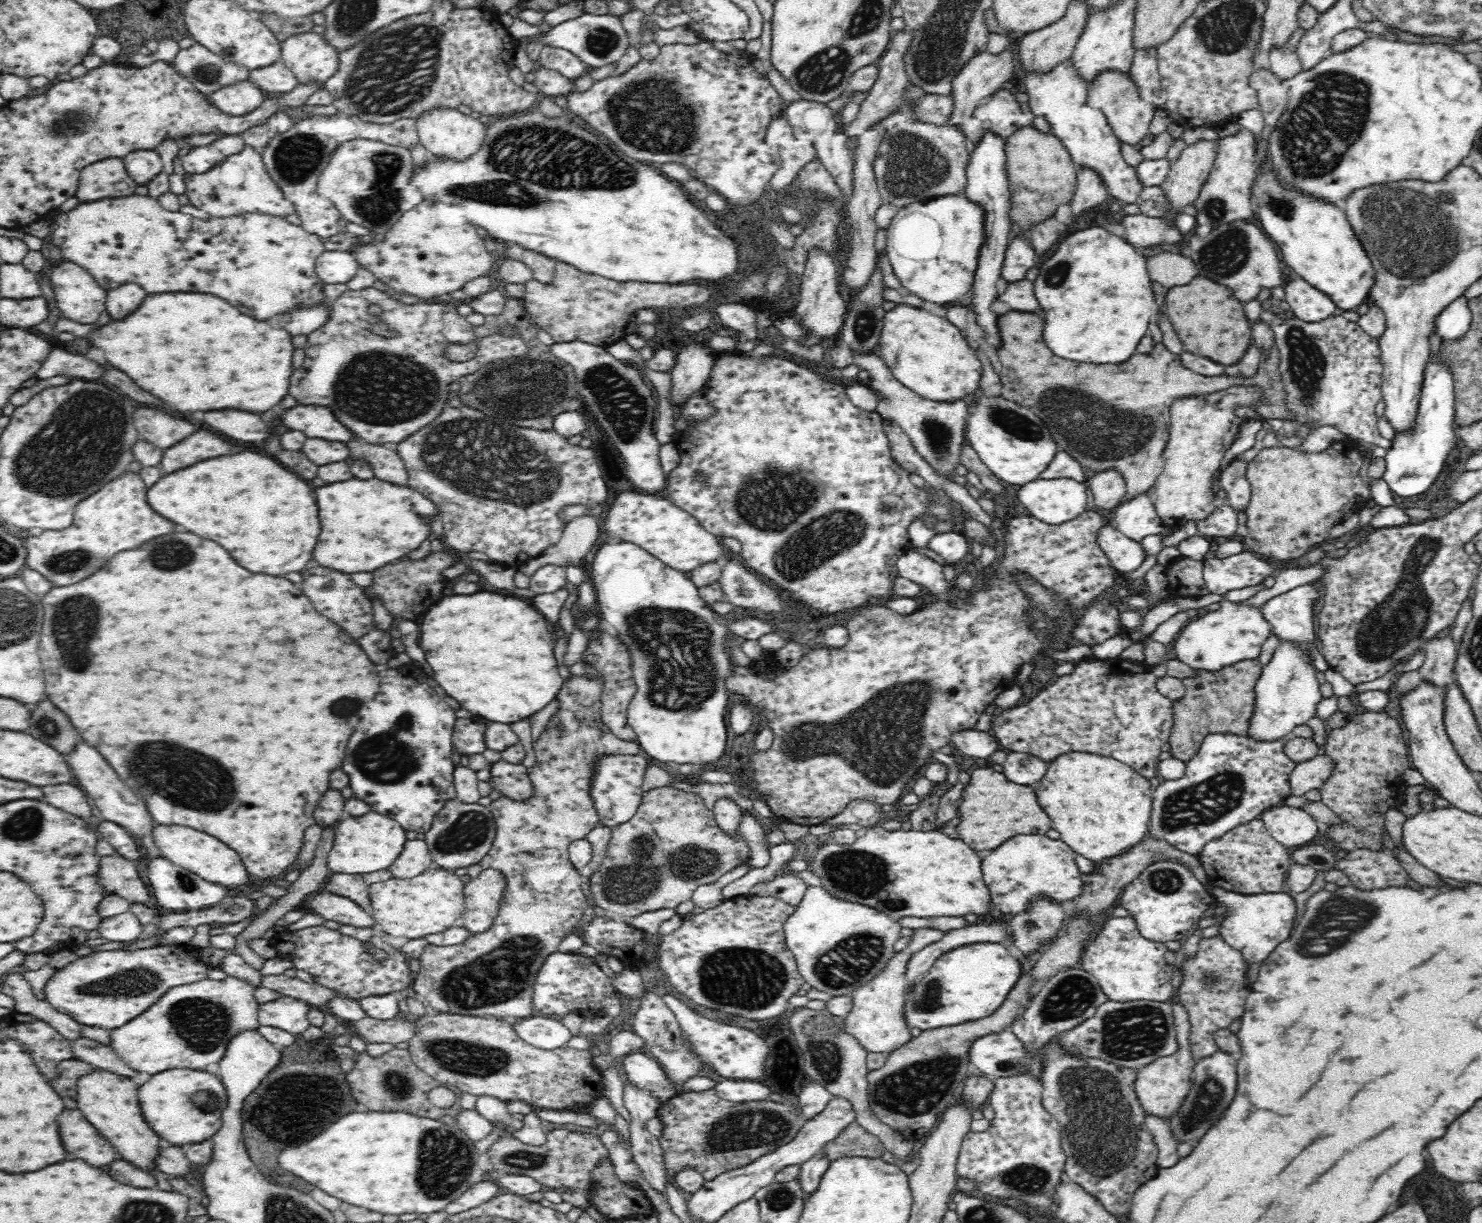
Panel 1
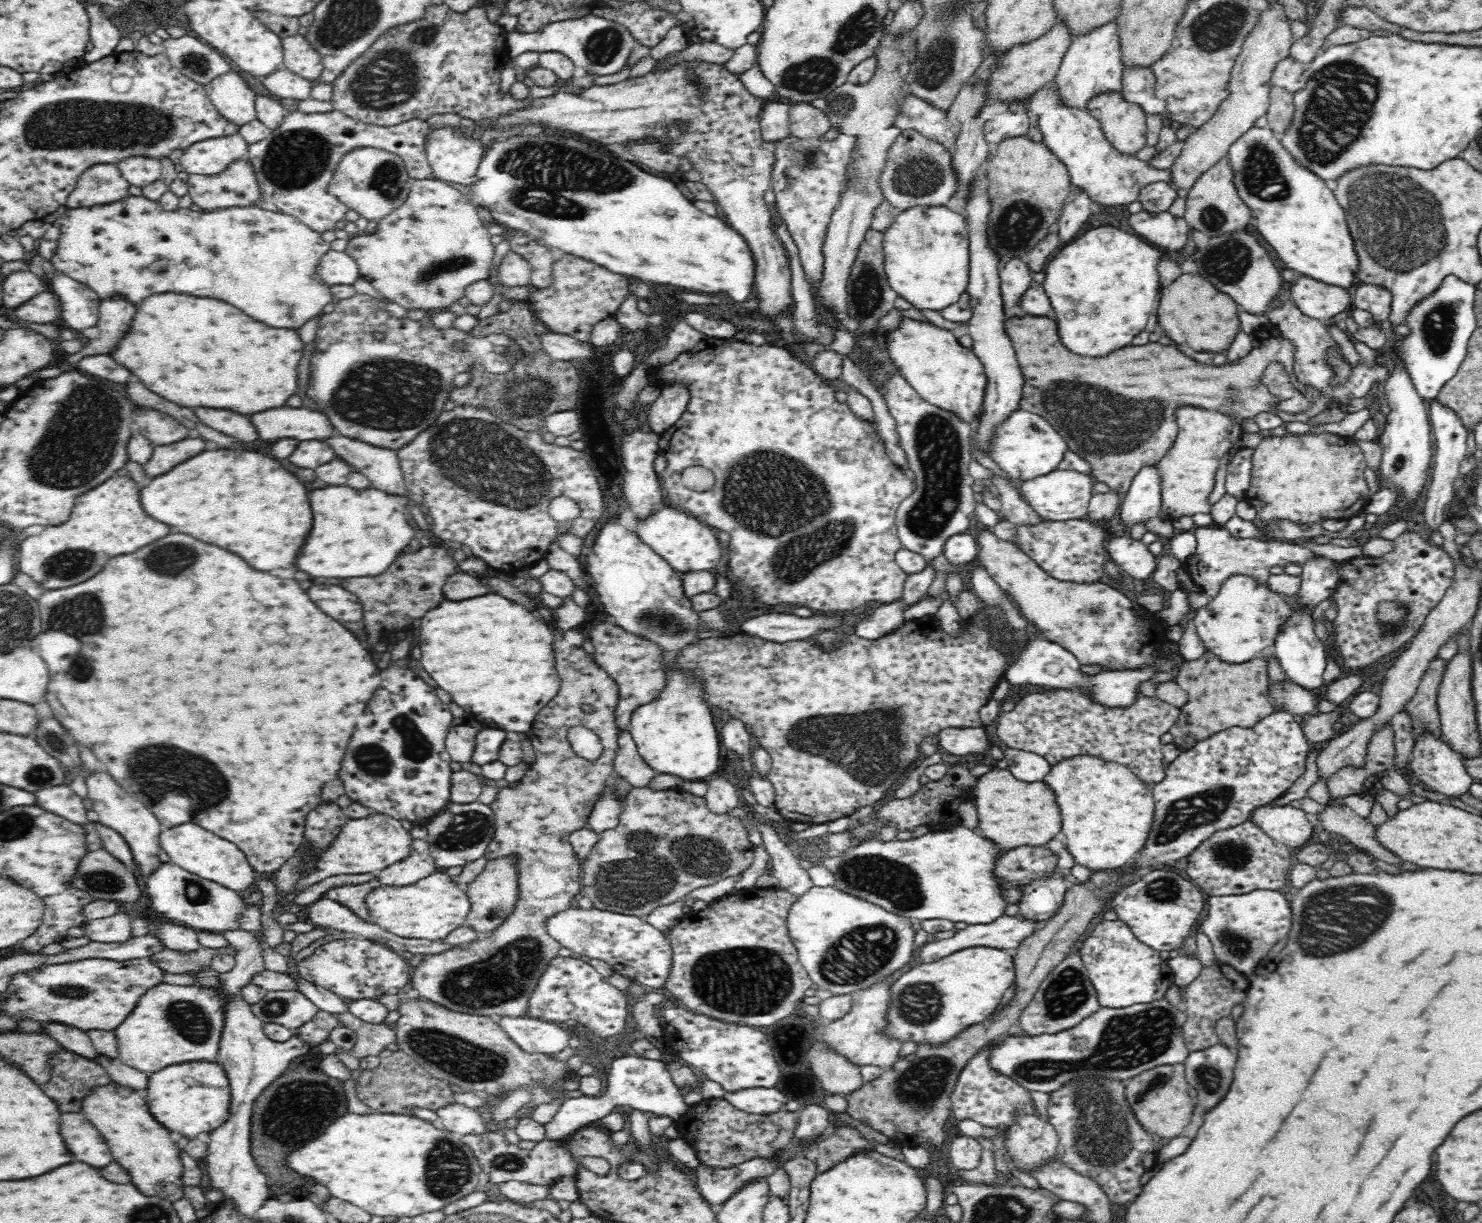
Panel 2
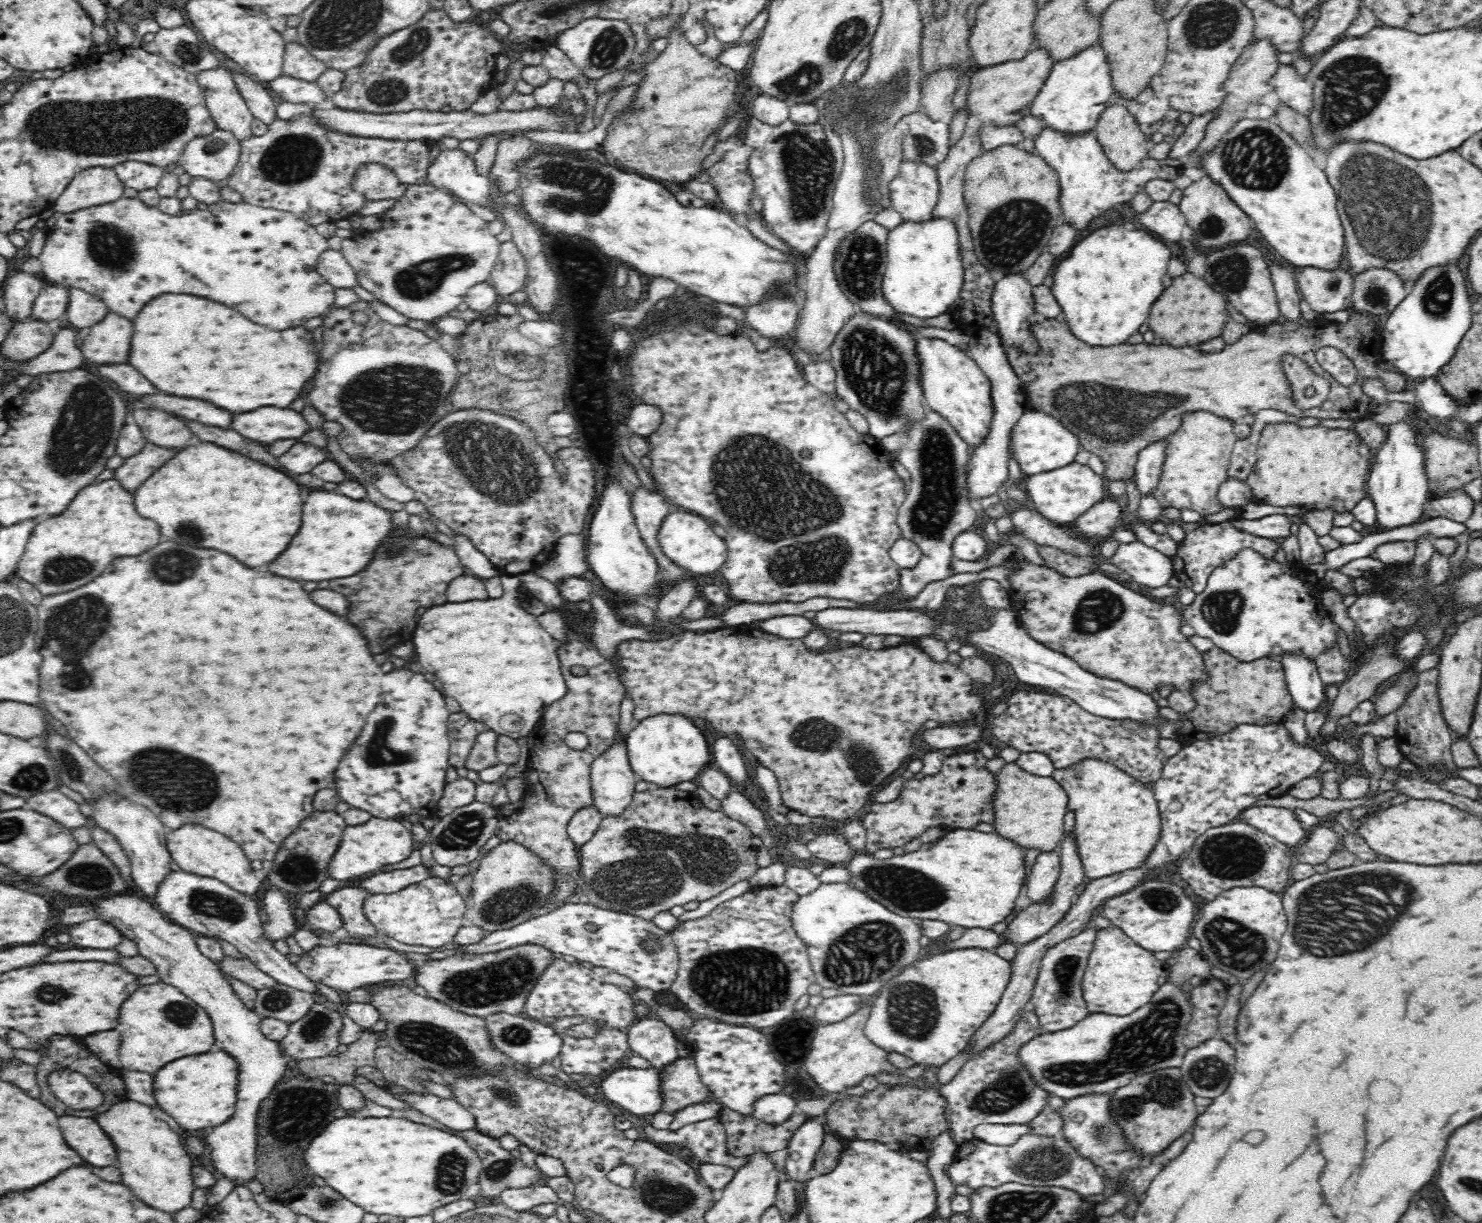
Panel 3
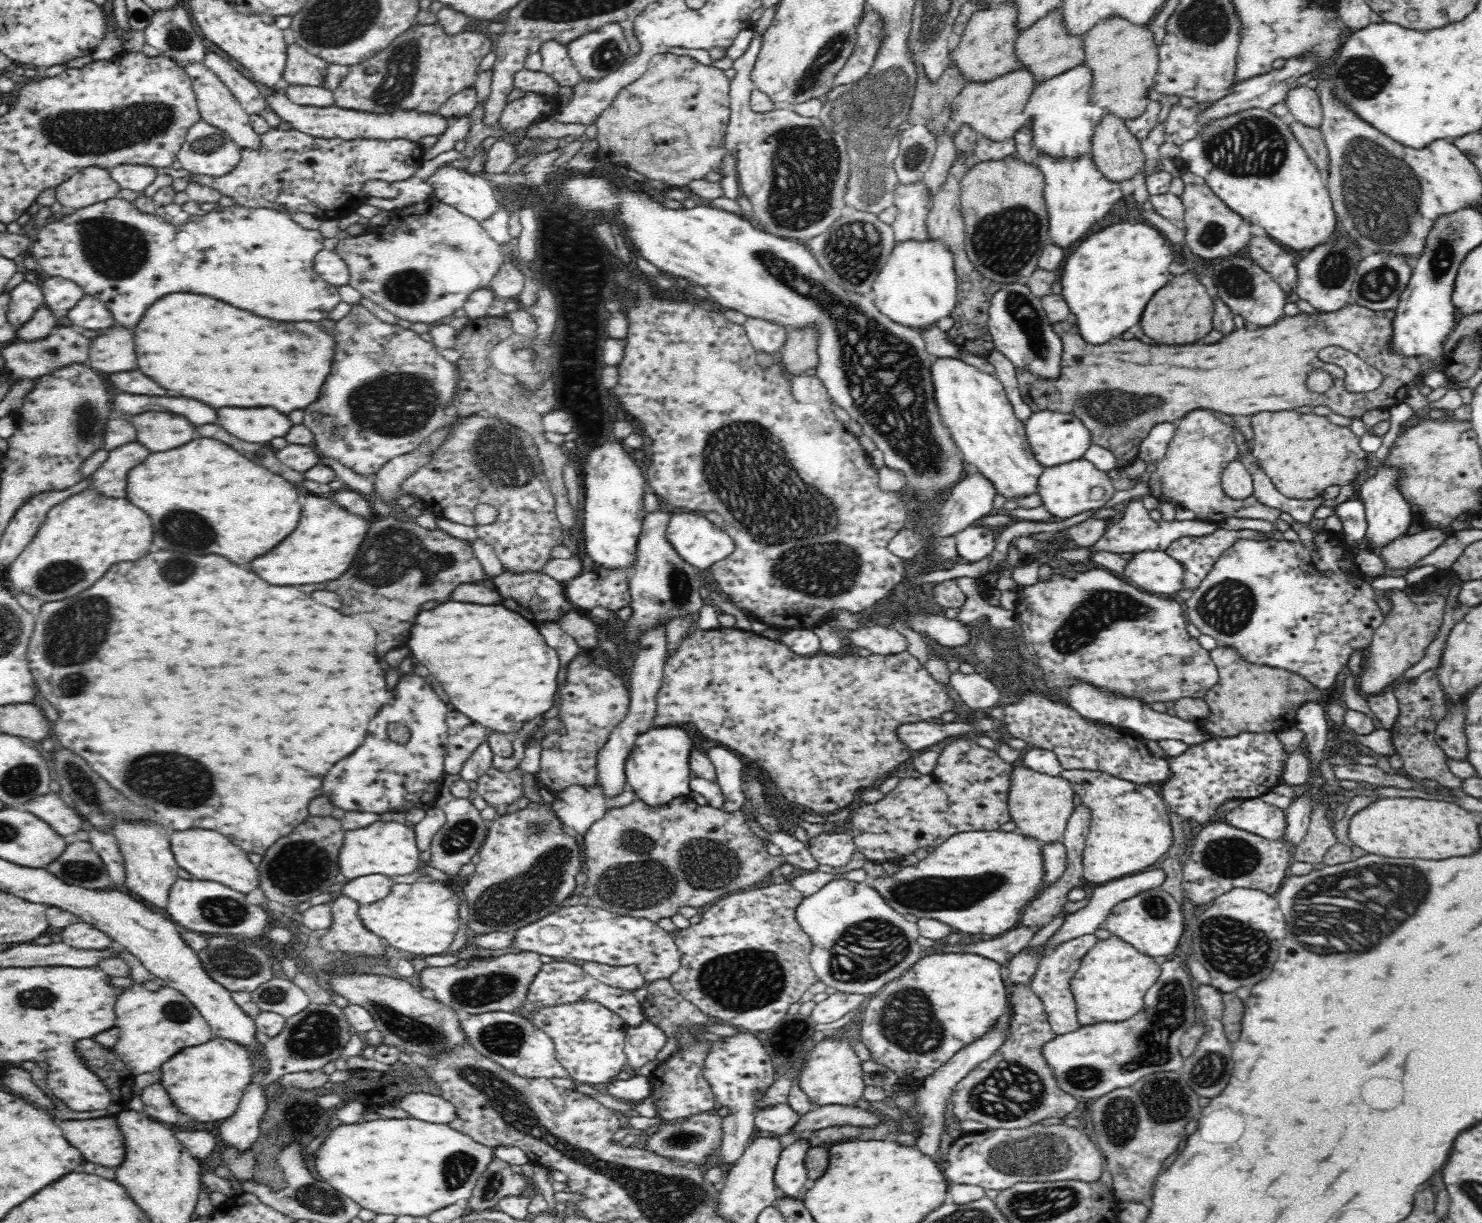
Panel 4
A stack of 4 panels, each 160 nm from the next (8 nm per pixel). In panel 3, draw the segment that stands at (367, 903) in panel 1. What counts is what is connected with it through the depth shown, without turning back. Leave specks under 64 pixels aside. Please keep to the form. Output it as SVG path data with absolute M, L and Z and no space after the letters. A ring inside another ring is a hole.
M357 885L336 889L323 896L323 899L340 913L343 927L351 936L362 938L362 936L374 936L377 931L364 914L363 904L369 895L369 890Z

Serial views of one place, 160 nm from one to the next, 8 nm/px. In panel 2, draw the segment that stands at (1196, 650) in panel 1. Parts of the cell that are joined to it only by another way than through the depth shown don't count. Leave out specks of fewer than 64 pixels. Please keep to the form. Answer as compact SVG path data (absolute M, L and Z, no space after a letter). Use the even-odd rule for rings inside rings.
M1232 575L1221 586L1220 594L1212 596L1206 608L1198 609L1193 622L1206 651L1212 651L1224 662L1239 665L1255 659L1261 650L1275 644L1276 634L1291 615L1292 608L1282 596L1276 596L1249 576Z

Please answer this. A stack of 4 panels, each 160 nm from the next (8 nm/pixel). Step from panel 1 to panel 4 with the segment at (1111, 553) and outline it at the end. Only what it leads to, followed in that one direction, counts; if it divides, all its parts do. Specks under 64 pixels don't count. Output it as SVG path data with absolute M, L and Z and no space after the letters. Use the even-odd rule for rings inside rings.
M1162 551L1138 552L1129 560L1123 575L1138 589L1153 595L1174 596L1185 589L1183 564Z

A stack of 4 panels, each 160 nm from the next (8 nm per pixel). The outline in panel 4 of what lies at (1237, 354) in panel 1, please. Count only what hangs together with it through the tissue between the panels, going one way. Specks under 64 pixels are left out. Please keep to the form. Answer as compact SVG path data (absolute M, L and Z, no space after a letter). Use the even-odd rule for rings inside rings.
M1194 274L1174 276L1170 284L1160 288L1152 296L1146 310L1142 312L1140 326L1146 336L1150 336L1160 344L1172 344L1172 346L1192 344L1212 330L1212 298L1206 296L1206 288L1194 278ZM1190 294L1202 294L1202 296L1190 296Z

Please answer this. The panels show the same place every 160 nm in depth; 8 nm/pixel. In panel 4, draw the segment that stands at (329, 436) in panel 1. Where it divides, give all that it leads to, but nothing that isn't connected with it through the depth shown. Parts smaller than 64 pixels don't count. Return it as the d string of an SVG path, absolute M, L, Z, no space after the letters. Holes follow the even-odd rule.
M216 408L216 424L226 428L232 436L248 442L268 442L276 436L284 436L292 422L272 408Z

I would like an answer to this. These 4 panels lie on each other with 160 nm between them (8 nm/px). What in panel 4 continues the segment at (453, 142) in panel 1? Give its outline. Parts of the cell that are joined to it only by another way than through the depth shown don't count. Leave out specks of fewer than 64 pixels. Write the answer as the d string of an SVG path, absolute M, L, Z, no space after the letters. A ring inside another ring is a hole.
M446 165L438 168L428 178L427 183L433 188L433 198L436 201L456 209L458 213L469 216L480 224L498 211L499 203L495 195L495 187L485 176L472 174L460 168Z

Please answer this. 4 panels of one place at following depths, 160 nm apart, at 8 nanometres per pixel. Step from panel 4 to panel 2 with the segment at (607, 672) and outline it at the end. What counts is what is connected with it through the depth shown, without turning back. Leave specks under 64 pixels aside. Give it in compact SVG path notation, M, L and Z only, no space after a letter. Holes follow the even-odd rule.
M574 629L566 631L566 632L558 632L556 634L556 642L554 642L554 650L556 650L556 670L558 670L558 674L560 674L560 694L556 694L556 698L544 708L544 710L540 710L540 714L536 717L534 724L529 732L529 736L531 738L531 744L533 746L534 752L536 754L536 759L534 762L529 765L528 771L526 771L525 775L518 781L518 784L515 788L504 787L499 789L497 792L495 799L493 802L489 804L492 811L494 811L495 818L495 831L490 841L489 847L487 848L486 854L484 854L484 858L488 861L490 859L505 857L508 854L515 854L516 858L516 870L518 873L516 874L516 878L519 881L519 898L516 900L516 905L514 906L514 910L502 925L498 926L498 928L492 930L488 934L480 934L479 938L476 938L474 942L468 942L466 945L456 945L451 946L448 950L444 950L444 952L440 952L440 954L424 954L421 962L412 969L411 973L411 981L412 988L415 988L419 992L419 996L422 999L432 1001L440 1006L444 1006L444 1008L453 1010L454 1012L461 1012L464 1014L477 1014L484 1015L493 1018L499 1017L510 1017L510 1018L518 1018L524 1017L527 1014L527 1006L529 1003L530 995L532 994L532 990L534 990L541 974L546 970L546 966L551 961L552 958L559 955L559 950L562 946L549 934L547 930L545 930L545 922L552 918L552 915L558 914L560 911L568 910L572 904L572 899L576 894L581 892L581 872L580 869L580 859L576 857L576 853L574 853L574 849L572 849L572 845L570 845L569 836L574 831L584 830L588 824L590 813L594 808L594 805L597 803L597 800L604 794L604 790L609 782L609 780L614 775L614 761L619 751L618 737L619 730L616 728L615 718L614 718L614 708L616 708L616 702L618 702L619 698L619 687L616 685L616 682L611 678L611 676L604 671L604 669L600 669L598 665L594 665L594 661L592 661L592 657L586 653L580 646L585 644L586 640L584 636L578 631L574 631ZM584 706L591 706L592 710L584 710ZM575 726L583 726L593 730L601 740L603 751L602 754L593 761L589 761L583 759L581 756L578 756L572 745L568 740L568 730Z

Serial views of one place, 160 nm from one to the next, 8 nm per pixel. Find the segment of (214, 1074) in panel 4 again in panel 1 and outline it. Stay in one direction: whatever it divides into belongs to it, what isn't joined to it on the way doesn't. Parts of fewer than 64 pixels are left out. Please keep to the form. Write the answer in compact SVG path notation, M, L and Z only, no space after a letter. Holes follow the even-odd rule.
M186 1068L166 1070L152 1076L146 1084L139 1086L138 1100L150 1128L178 1147L210 1139L221 1127L221 1116L227 1107L227 1093L222 1081L207 1071Z

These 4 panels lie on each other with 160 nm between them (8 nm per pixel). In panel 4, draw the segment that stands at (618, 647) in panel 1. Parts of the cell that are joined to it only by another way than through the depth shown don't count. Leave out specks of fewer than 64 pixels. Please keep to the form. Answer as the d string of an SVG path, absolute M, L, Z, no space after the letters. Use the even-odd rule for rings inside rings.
M696 627L684 638L680 648L665 660L662 689L658 692L656 700L657 708L654 726L666 726L672 722L692 722L700 730L700 734L704 734L706 738L716 740L720 745L732 748L732 750L738 750L740 754L760 762L769 773L770 778L776 782L780 793L788 802L790 801L792 804L798 805L799 808L820 815L833 813L835 810L842 810L846 807L854 808L858 804L858 798L856 797L858 790L861 788L868 789L876 780L884 778L886 774L891 774L892 771L897 771L910 758L910 750L907 750L892 734L898 725L909 722L930 721L940 718L944 712L957 711L954 700L949 696L948 688L934 680L932 675L922 668L919 660L908 651L900 654L890 654L890 656L870 654L863 657L858 654L850 654L838 657L824 653L820 654L820 656L814 656L814 658L802 658L802 656L792 654L788 650L788 646L778 644L776 641L770 642L768 638L760 638L758 634L751 630L750 632L744 632L744 630L737 628L728 629L723 627L710 630L702 630Z

